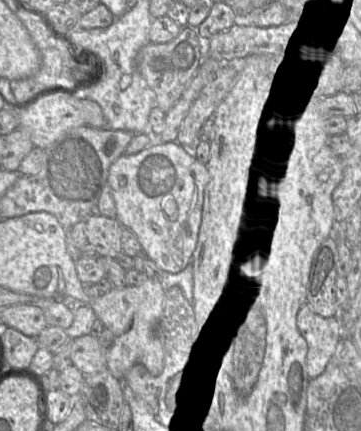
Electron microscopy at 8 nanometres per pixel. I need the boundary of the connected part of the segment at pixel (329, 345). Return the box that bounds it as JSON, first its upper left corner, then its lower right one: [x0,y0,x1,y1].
[296,304,340,379]

